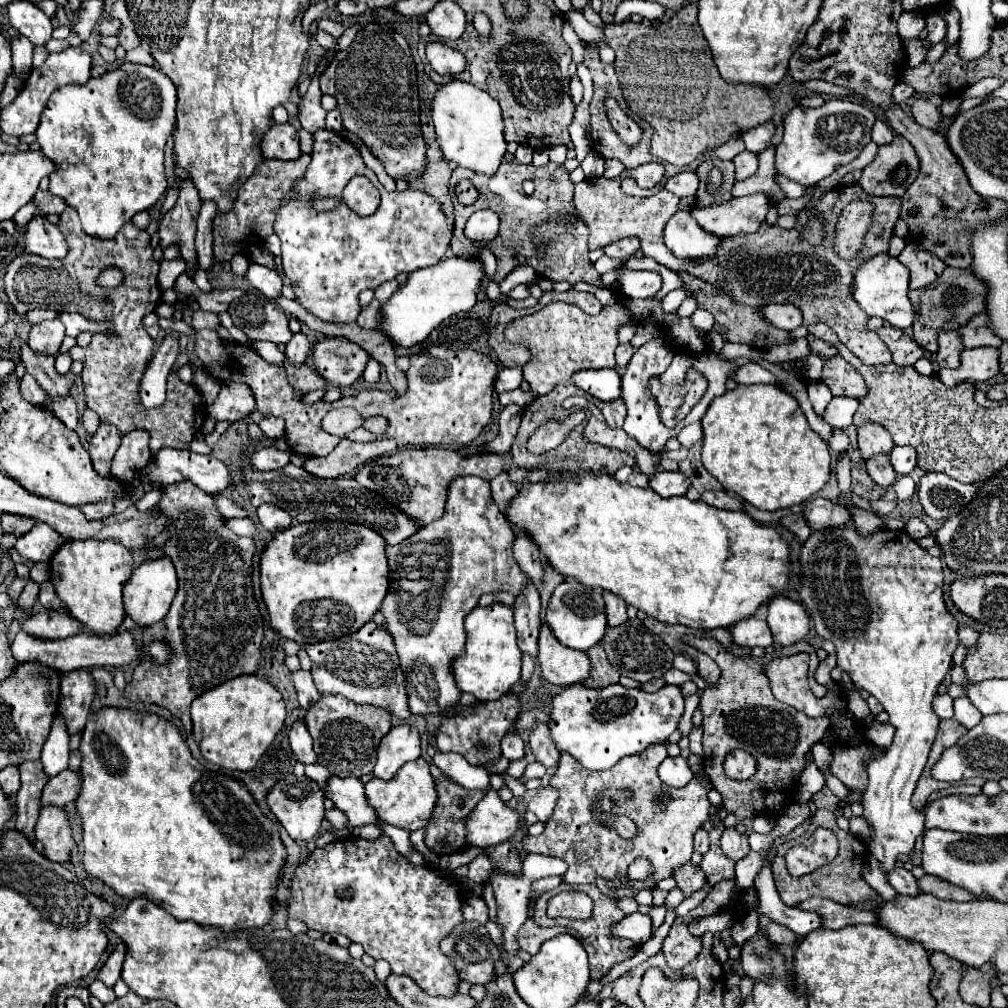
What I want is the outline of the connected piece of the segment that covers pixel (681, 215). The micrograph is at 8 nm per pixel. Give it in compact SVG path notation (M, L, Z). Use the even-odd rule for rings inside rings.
M677 211L665 225L665 245L669 247L669 251L675 257L679 257L683 261L703 261L705 257L713 257L717 251L717 245L721 245L721 241L723 241L723 237L705 233L705 229L701 229L697 225L697 221L691 217L689 211Z

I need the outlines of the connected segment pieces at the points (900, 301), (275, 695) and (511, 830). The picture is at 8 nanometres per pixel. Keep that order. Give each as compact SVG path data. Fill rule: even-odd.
M885 253L869 259L855 273L853 297L857 299L861 309L869 317L881 317L897 329L911 327L913 319L915 319L915 311L913 311L913 305L907 297L907 291L909 291L909 269L905 265L901 265L895 257L889 257Z
M239 675L193 699L191 721L195 741L207 761L233 771L251 771L283 727L285 701L271 683L255 675Z
M495 789L479 801L467 819L469 845L491 847L511 839L519 831L519 813L507 807Z

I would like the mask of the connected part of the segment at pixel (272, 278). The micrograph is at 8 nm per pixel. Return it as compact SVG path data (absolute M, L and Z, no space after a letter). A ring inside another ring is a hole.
M251 263L249 271L247 271L247 279L251 281L251 285L261 291L267 299L277 299L281 297L281 287L283 287L283 281L281 277L277 275L277 271L269 269L269 267L263 267L263 265L257 265L257 263Z

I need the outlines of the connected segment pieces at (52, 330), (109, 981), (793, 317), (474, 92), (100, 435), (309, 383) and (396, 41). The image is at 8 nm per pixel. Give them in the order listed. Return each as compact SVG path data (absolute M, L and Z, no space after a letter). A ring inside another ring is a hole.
M51 319L51 321L41 321L33 325L27 343L33 351L57 355L63 339L65 339L65 327L61 325L59 319Z
M119 943L115 947L115 951L109 955L109 959L105 961L105 965L99 969L97 973L97 979L103 981L107 987L113 987L117 983L117 979L121 977L121 965L123 965L123 959L125 959L125 945Z
M767 305L761 309L761 313L771 325L787 331L793 331L803 323L801 309L797 309L795 305Z
M459 79L439 85L433 93L431 121L437 133L437 143L451 163L483 175L497 173L501 159L507 151L507 143L503 137L505 127L501 107L489 93Z
M101 423L97 429L97 435L91 437L89 441L89 455L93 461L93 469L107 477L109 469L111 469L111 459L115 455L115 451L121 445L121 433L107 423Z
M285 359L285 369L287 369L287 379L289 383L303 391L303 393L309 393L313 389L325 389L327 387L327 381L313 369L313 365L305 363L305 365L293 365Z
M369 23L355 35L353 43L345 51L337 53L337 57L323 71L319 81L321 81L323 93L335 95L337 107L341 111L343 127L347 131L353 131L355 135L359 135L365 141L367 149L383 163L389 177L409 181L423 173L427 145L423 141L421 121L419 121L419 95L417 95L417 75L415 75L417 69L413 67L411 75L409 75L409 69L407 69L407 73L403 69L403 73L399 73L399 75L397 75L397 71L393 71L393 65L397 69L401 65L407 67L407 63L415 63L415 61L413 61L411 49L409 49L407 41L403 39L403 35L395 33L389 27L383 27L379 23Z

